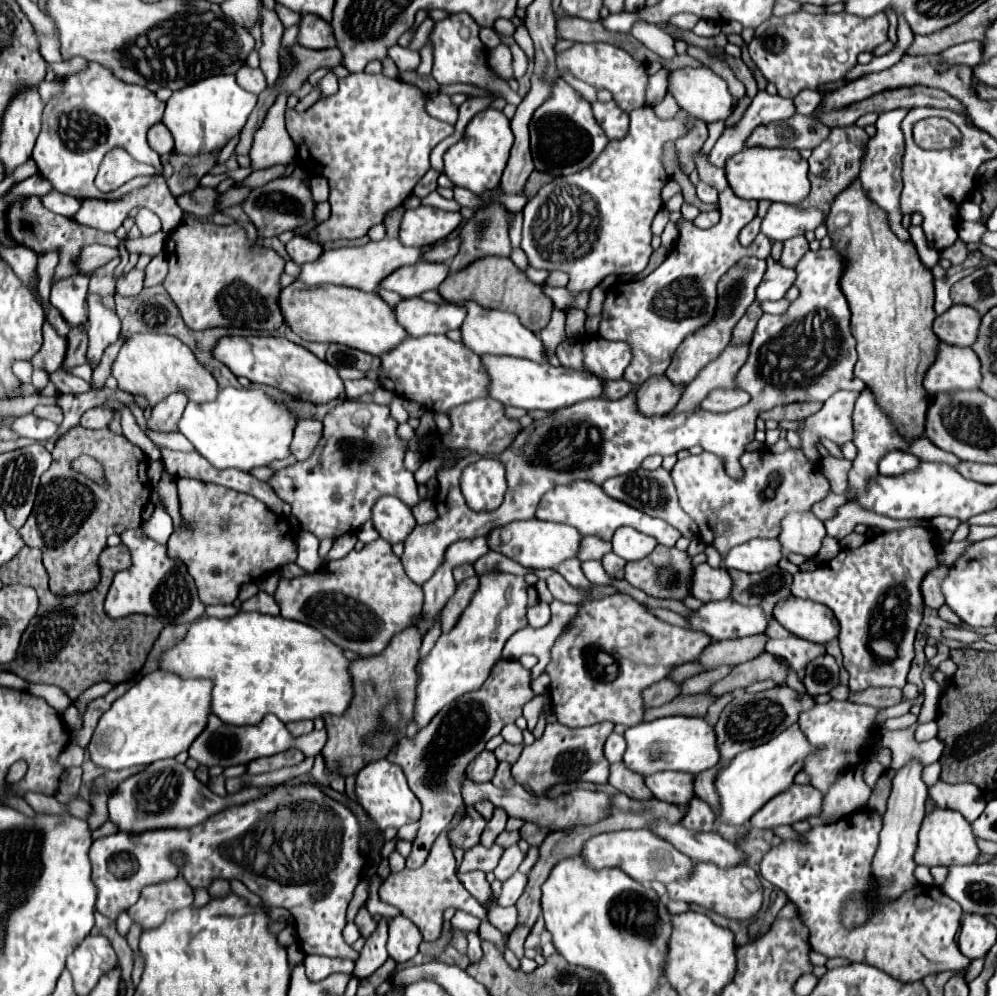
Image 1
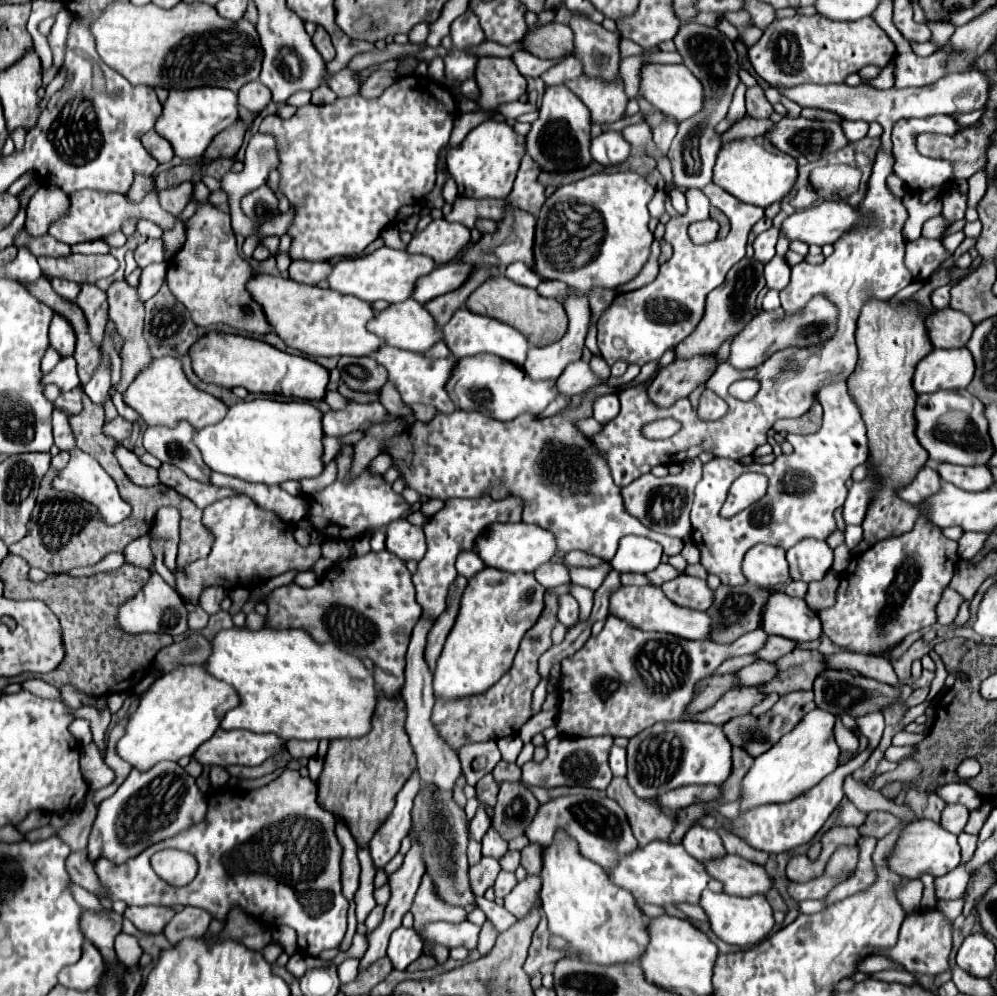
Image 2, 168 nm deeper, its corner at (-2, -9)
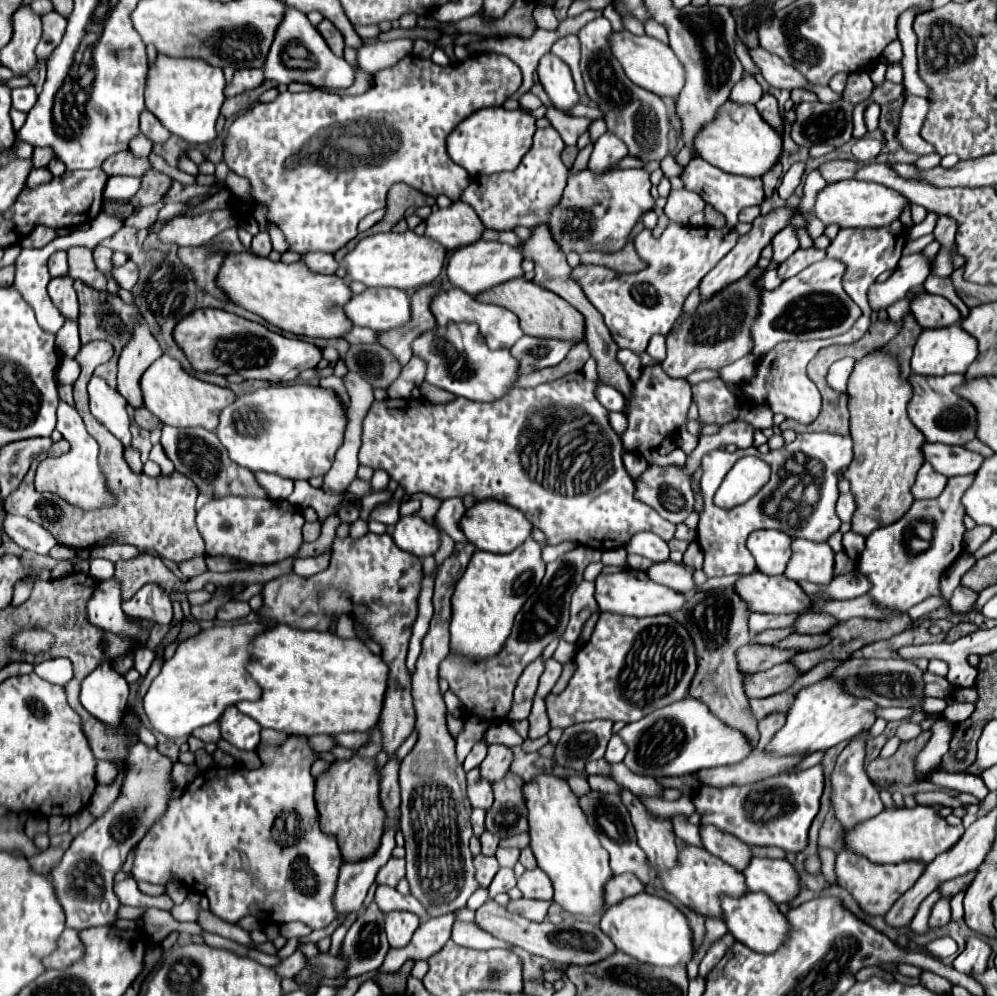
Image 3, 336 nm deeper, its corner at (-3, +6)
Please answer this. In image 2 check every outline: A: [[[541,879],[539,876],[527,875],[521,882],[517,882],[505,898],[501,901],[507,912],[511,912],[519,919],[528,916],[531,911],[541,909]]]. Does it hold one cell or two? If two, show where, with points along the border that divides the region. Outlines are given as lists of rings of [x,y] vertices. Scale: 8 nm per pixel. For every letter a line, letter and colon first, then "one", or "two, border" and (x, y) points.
A: one

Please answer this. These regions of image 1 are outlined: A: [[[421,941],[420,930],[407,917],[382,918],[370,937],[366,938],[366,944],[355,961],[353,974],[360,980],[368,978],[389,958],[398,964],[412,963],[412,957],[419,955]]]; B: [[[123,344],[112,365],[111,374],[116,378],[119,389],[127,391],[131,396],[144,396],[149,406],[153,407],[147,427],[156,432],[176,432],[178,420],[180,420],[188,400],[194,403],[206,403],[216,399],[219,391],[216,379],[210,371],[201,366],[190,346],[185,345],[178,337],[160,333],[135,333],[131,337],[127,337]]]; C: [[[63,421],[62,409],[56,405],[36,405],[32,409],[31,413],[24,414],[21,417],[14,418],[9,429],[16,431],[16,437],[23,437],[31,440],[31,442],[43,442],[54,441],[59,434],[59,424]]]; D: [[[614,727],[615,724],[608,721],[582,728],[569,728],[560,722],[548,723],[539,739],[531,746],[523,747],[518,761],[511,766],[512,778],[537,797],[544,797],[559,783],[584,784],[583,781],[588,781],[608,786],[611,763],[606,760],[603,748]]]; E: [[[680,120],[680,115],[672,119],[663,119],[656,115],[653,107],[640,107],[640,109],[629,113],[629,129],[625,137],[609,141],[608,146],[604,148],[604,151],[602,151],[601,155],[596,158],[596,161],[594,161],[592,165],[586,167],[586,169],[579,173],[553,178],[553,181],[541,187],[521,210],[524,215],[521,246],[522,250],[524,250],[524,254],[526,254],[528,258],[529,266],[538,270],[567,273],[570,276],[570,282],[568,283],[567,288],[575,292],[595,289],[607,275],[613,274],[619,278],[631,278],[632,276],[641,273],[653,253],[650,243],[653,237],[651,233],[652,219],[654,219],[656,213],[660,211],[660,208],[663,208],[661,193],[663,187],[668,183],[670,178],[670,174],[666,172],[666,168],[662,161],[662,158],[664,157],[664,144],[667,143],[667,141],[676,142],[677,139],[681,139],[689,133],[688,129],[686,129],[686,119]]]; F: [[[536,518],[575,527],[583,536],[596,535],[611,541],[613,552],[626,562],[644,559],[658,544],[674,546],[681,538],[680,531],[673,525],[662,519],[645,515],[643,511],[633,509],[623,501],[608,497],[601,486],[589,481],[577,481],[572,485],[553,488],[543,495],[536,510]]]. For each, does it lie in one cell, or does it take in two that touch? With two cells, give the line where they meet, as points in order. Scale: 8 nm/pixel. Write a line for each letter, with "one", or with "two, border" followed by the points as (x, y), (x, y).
A: two, border (387, 919), (385, 947), (389, 957)
B: two, border (189, 399), (181, 391), (175, 391), (164, 397), (153, 408)
C: two, border (31, 412), (39, 418), (46, 418), (58, 424)
D: one
E: one
F: two, border (611, 540), (613, 534), (621, 526), (626, 525), (651, 535), (659, 543)

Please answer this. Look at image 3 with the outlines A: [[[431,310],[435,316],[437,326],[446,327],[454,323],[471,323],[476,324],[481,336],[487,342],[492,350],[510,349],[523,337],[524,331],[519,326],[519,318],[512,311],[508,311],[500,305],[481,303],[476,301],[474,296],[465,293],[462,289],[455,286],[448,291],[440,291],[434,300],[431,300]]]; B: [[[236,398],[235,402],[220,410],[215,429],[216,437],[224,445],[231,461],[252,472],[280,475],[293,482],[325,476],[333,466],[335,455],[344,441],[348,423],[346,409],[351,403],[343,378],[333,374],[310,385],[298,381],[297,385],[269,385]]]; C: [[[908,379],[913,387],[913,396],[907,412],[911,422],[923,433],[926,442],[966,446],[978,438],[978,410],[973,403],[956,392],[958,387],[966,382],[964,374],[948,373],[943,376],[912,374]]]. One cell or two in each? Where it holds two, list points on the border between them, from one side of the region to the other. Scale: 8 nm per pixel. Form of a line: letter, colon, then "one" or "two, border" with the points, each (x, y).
A: one
B: two, border (316, 384), (329, 388), (345, 410)
C: one

